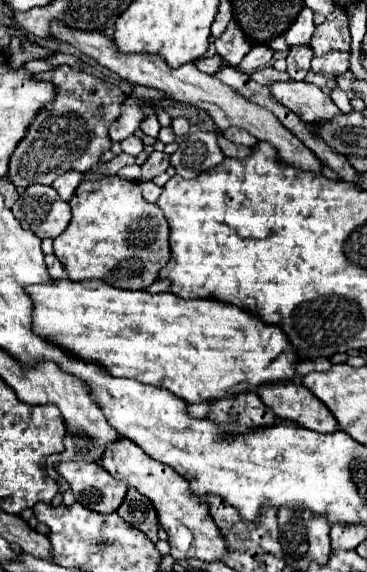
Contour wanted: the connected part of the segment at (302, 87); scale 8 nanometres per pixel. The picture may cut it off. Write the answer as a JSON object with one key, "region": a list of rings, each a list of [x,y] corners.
{"region":[[[292,81],[292,83],[270,83],[266,85],[274,99],[296,113],[304,123],[316,123],[332,119],[340,113],[340,109],[326,97],[320,87],[306,83],[306,81]]]}

